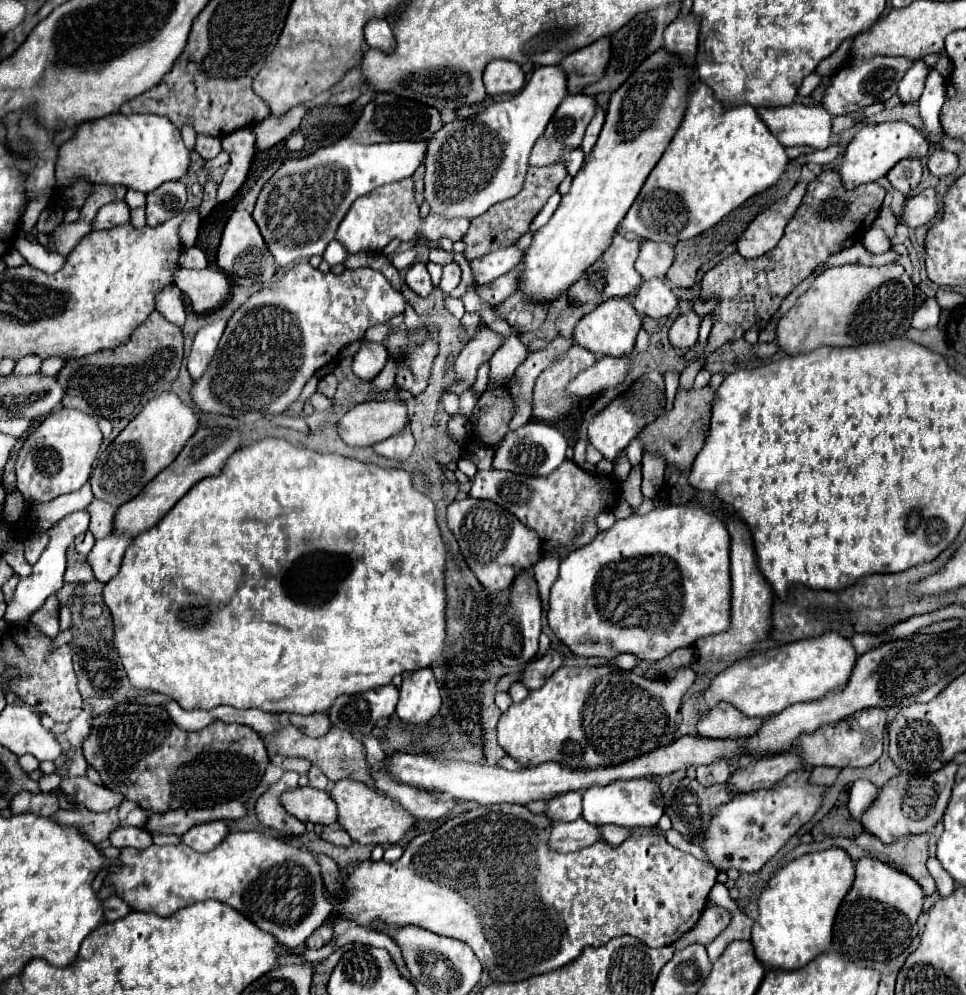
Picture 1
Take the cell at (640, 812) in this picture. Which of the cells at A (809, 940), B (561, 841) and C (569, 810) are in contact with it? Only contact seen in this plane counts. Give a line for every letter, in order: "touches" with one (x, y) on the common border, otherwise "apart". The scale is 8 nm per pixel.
A: apart
B: touches (589, 822)
C: touches (582, 804)

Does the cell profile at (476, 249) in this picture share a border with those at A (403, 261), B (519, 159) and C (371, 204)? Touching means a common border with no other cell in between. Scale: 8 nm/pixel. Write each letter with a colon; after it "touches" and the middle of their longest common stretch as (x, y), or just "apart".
A: apart
B: touches (504, 200)
C: touches (467, 230)

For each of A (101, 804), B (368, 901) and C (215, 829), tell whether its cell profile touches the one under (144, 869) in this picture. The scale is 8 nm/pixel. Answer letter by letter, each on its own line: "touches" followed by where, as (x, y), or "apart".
A: apart
B: touches (331, 902)
C: touches (203, 852)

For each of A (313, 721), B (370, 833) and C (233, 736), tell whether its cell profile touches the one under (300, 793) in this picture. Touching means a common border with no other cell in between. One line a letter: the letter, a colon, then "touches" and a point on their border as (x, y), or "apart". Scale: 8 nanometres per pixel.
A: apart
B: touches (335, 806)
C: apart

